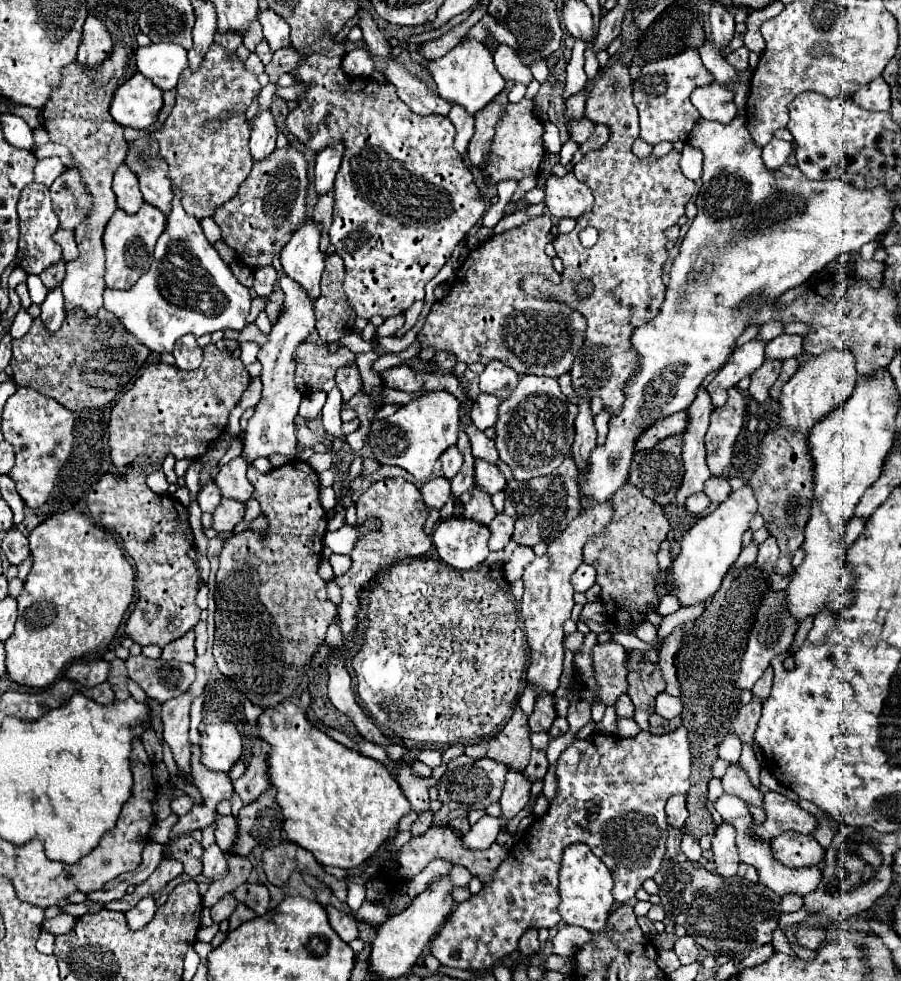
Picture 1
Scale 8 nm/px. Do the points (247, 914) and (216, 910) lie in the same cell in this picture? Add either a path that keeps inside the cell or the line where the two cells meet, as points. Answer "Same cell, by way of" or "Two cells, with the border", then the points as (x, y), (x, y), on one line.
Two cells, with the border (229, 920), (229, 917), (233, 914), (233, 911), (237, 908), (238, 903)

